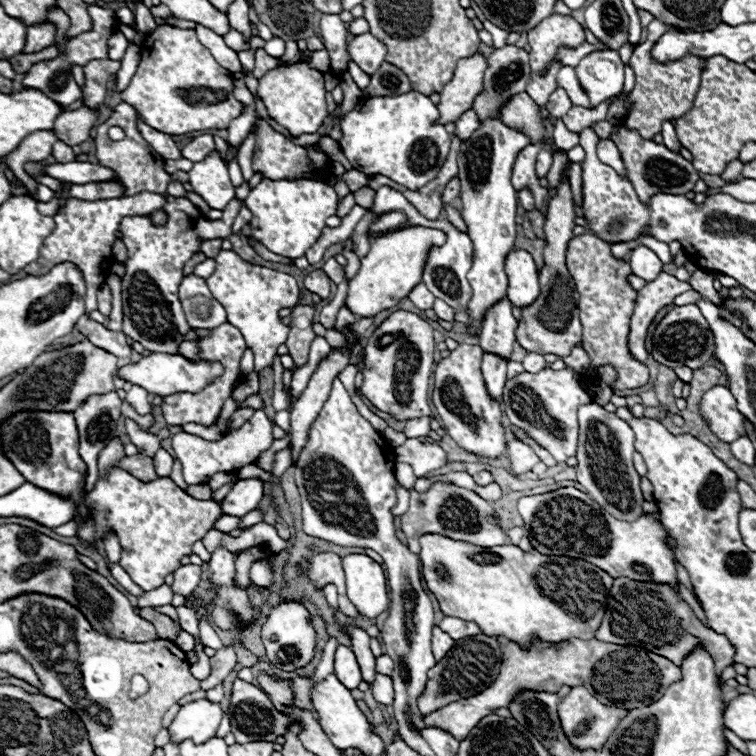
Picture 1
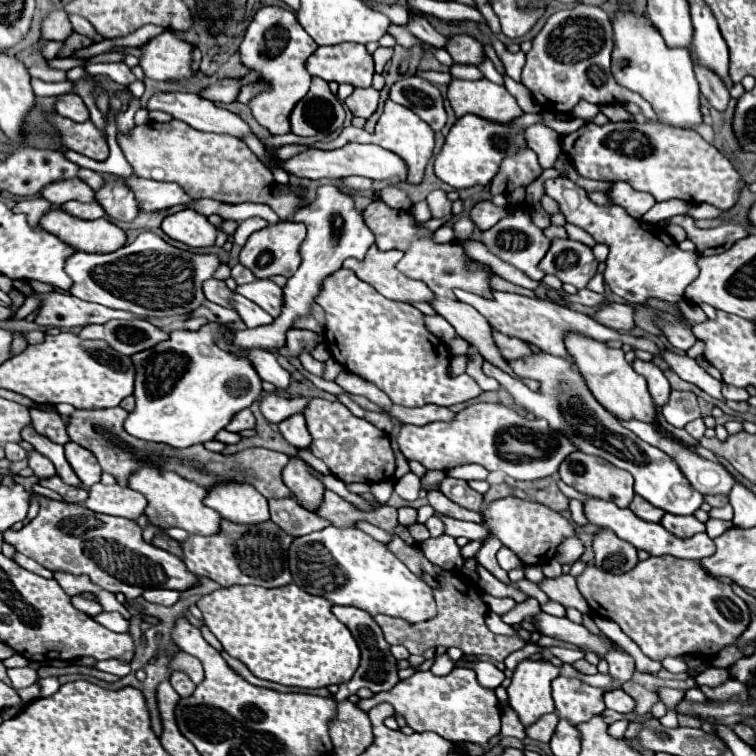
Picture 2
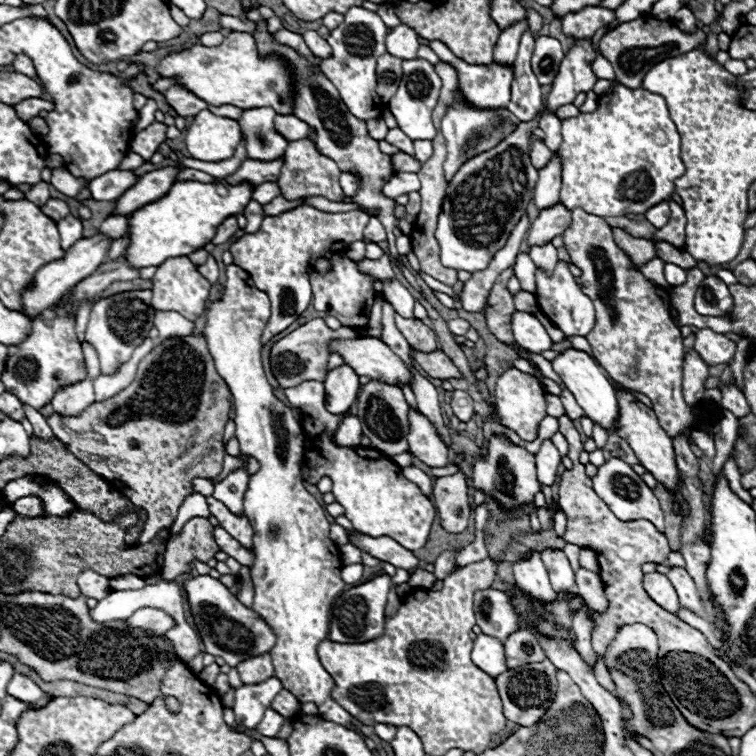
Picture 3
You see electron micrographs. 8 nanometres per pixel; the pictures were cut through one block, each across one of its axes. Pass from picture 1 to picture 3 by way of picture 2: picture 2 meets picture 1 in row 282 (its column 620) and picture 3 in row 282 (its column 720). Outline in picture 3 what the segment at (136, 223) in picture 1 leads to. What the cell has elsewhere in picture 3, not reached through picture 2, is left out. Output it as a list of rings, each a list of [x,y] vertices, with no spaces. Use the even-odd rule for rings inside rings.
[[[186,256],[168,258],[164,264],[160,264],[152,282],[154,282],[154,286],[152,286],[154,310],[174,310],[188,320],[196,320],[206,310],[206,302],[208,302],[208,294],[210,294],[210,282],[196,272],[196,266]]]

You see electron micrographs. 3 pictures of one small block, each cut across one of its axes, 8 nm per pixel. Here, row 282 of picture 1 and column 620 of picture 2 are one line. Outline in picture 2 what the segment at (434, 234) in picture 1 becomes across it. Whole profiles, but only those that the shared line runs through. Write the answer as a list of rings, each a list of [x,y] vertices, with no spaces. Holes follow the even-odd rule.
[[[568,332],[564,336],[564,344],[568,356],[578,366],[578,372],[584,376],[586,386],[594,394],[594,398],[610,410],[620,420],[644,420],[656,424],[656,406],[652,404],[652,396],[648,396],[648,388],[644,378],[634,372],[634,368],[624,360],[624,352],[618,348],[610,348],[608,344],[584,336],[580,332]]]

